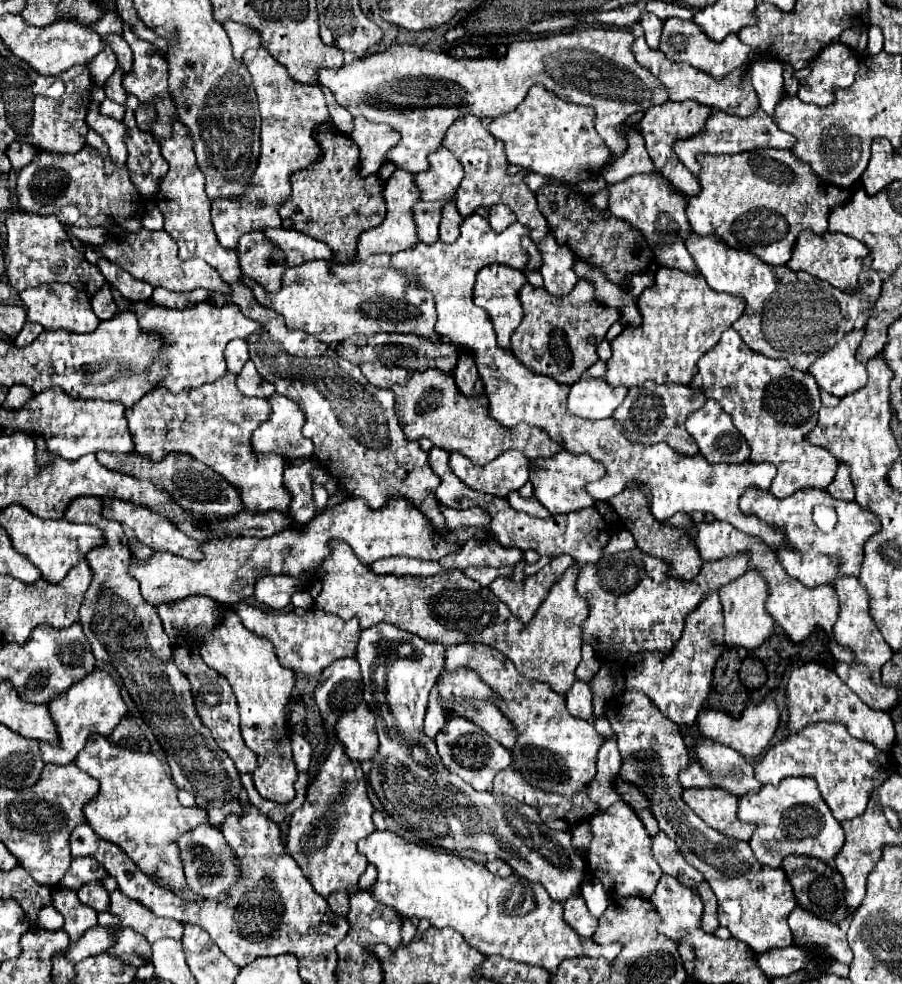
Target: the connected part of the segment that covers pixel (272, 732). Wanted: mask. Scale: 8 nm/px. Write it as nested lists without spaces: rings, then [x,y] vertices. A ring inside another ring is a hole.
[[[223,607],[217,629],[201,639],[199,655],[211,669],[217,669],[229,681],[241,711],[243,741],[259,757],[265,757],[265,761],[259,761],[259,767],[251,775],[255,789],[263,799],[275,803],[291,801],[295,797],[293,783],[297,779],[297,769],[291,759],[289,729],[283,721],[283,707],[291,697],[295,673],[277,663],[273,645],[267,639],[261,639],[259,635],[253,635],[253,631],[247,631],[243,627],[233,607]]]

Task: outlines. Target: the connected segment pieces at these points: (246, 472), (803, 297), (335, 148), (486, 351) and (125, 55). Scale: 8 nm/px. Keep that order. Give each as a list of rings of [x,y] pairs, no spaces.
[[[225,375],[199,389],[185,389],[177,395],[165,387],[157,387],[143,395],[125,411],[129,431],[133,435],[131,455],[145,455],[161,461],[171,453],[189,453],[193,459],[221,473],[229,483],[241,489],[243,505],[251,511],[289,509],[289,491],[283,485],[285,461],[275,453],[255,453],[251,449],[251,433],[269,417],[269,401],[243,397],[235,387],[235,375]]]
[[[691,233],[687,249],[713,291],[745,299],[745,311],[733,323],[733,329],[749,349],[771,359],[785,359],[799,371],[805,371],[829,347],[841,341],[847,331],[861,329],[881,293],[883,277],[873,269],[865,269],[859,275],[859,291],[845,293],[805,271],[791,271],[787,265],[773,267],[747,251],[731,249],[715,235],[699,237]]]
[[[325,125],[317,129],[317,139],[323,149],[321,159],[291,177],[293,193],[281,205],[279,213],[285,229],[289,227],[327,243],[327,247],[333,251],[333,261],[347,263],[355,259],[359,235],[369,227],[377,227],[385,219],[385,201],[381,195],[383,183],[377,179],[377,175],[365,179],[357,175],[355,165],[359,151],[353,141],[333,135],[333,131]]]
[[[473,213],[469,219],[461,223],[461,231],[455,243],[417,243],[417,247],[411,247],[409,251],[401,251],[397,255],[391,255],[391,265],[399,273],[407,273],[417,277],[421,283],[421,289],[433,293],[435,309],[437,309],[437,323],[435,331],[449,339],[451,343],[463,345],[473,349],[479,375],[485,385],[485,393],[489,399],[489,415],[505,425],[515,427],[517,423],[529,423],[535,427],[541,427],[549,433],[551,439],[557,439],[557,443],[563,445],[567,453],[587,453],[595,461],[603,463],[605,477],[589,483],[585,489],[593,499],[607,501],[613,495],[621,493],[625,489],[625,483],[631,479],[645,481],[651,487],[653,493],[653,505],[651,513],[657,521],[665,521],[673,517],[675,513],[711,513],[719,521],[727,521],[733,527],[745,531],[747,535],[755,535],[763,539],[771,549],[785,543],[783,535],[775,529],[771,529],[767,523],[763,523],[757,517],[747,517],[739,511],[739,497],[743,489],[749,485],[769,489],[777,469],[769,463],[743,463],[743,465],[731,465],[731,463],[709,463],[703,459],[703,455],[685,457],[677,451],[673,451],[667,443],[657,445],[639,445],[631,443],[623,435],[623,427],[617,425],[613,419],[603,421],[587,421],[581,417],[575,417],[567,409],[567,391],[551,377],[533,373],[527,369],[515,355],[511,355],[509,349],[497,347],[495,331],[489,321],[489,315],[473,303],[473,285],[477,273],[491,265],[501,263],[515,269],[523,269],[527,263],[527,253],[521,249],[521,237],[529,235],[527,227],[521,223],[513,223],[503,233],[495,233],[487,219]]]
[[[107,35],[107,45],[113,49],[113,53],[117,55],[117,63],[119,63],[119,69],[123,73],[129,73],[129,67],[133,65],[133,57],[131,57],[131,47],[129,43],[123,39],[123,35]]]

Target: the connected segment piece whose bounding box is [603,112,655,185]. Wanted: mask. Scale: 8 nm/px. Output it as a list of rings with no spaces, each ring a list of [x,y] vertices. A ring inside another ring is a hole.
[[[637,112],[626,119],[625,129],[627,129],[627,151],[621,157],[615,157],[613,161],[609,161],[603,167],[603,179],[607,181],[607,185],[613,183],[621,183],[623,179],[641,173],[643,169],[655,169],[653,161],[649,159],[647,151],[645,151],[645,141],[641,139],[641,135],[631,125],[641,121],[644,112]]]

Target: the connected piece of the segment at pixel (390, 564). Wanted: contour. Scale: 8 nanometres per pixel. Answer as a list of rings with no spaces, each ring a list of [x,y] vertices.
[[[409,557],[379,559],[371,565],[371,569],[381,575],[437,575],[445,571],[439,563],[427,563],[427,561],[409,559]]]

